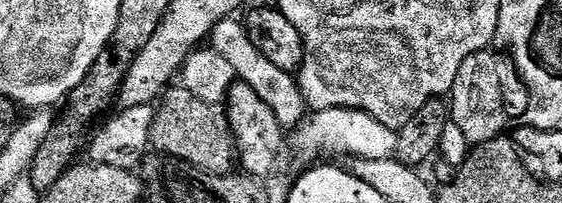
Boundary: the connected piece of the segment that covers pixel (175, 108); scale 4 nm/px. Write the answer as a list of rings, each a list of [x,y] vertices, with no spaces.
[[[180,85],[170,86],[156,104],[149,141],[156,154],[190,163],[212,175],[226,176],[235,167],[233,134],[226,108],[216,103],[199,101],[195,93],[187,93],[187,89]]]

